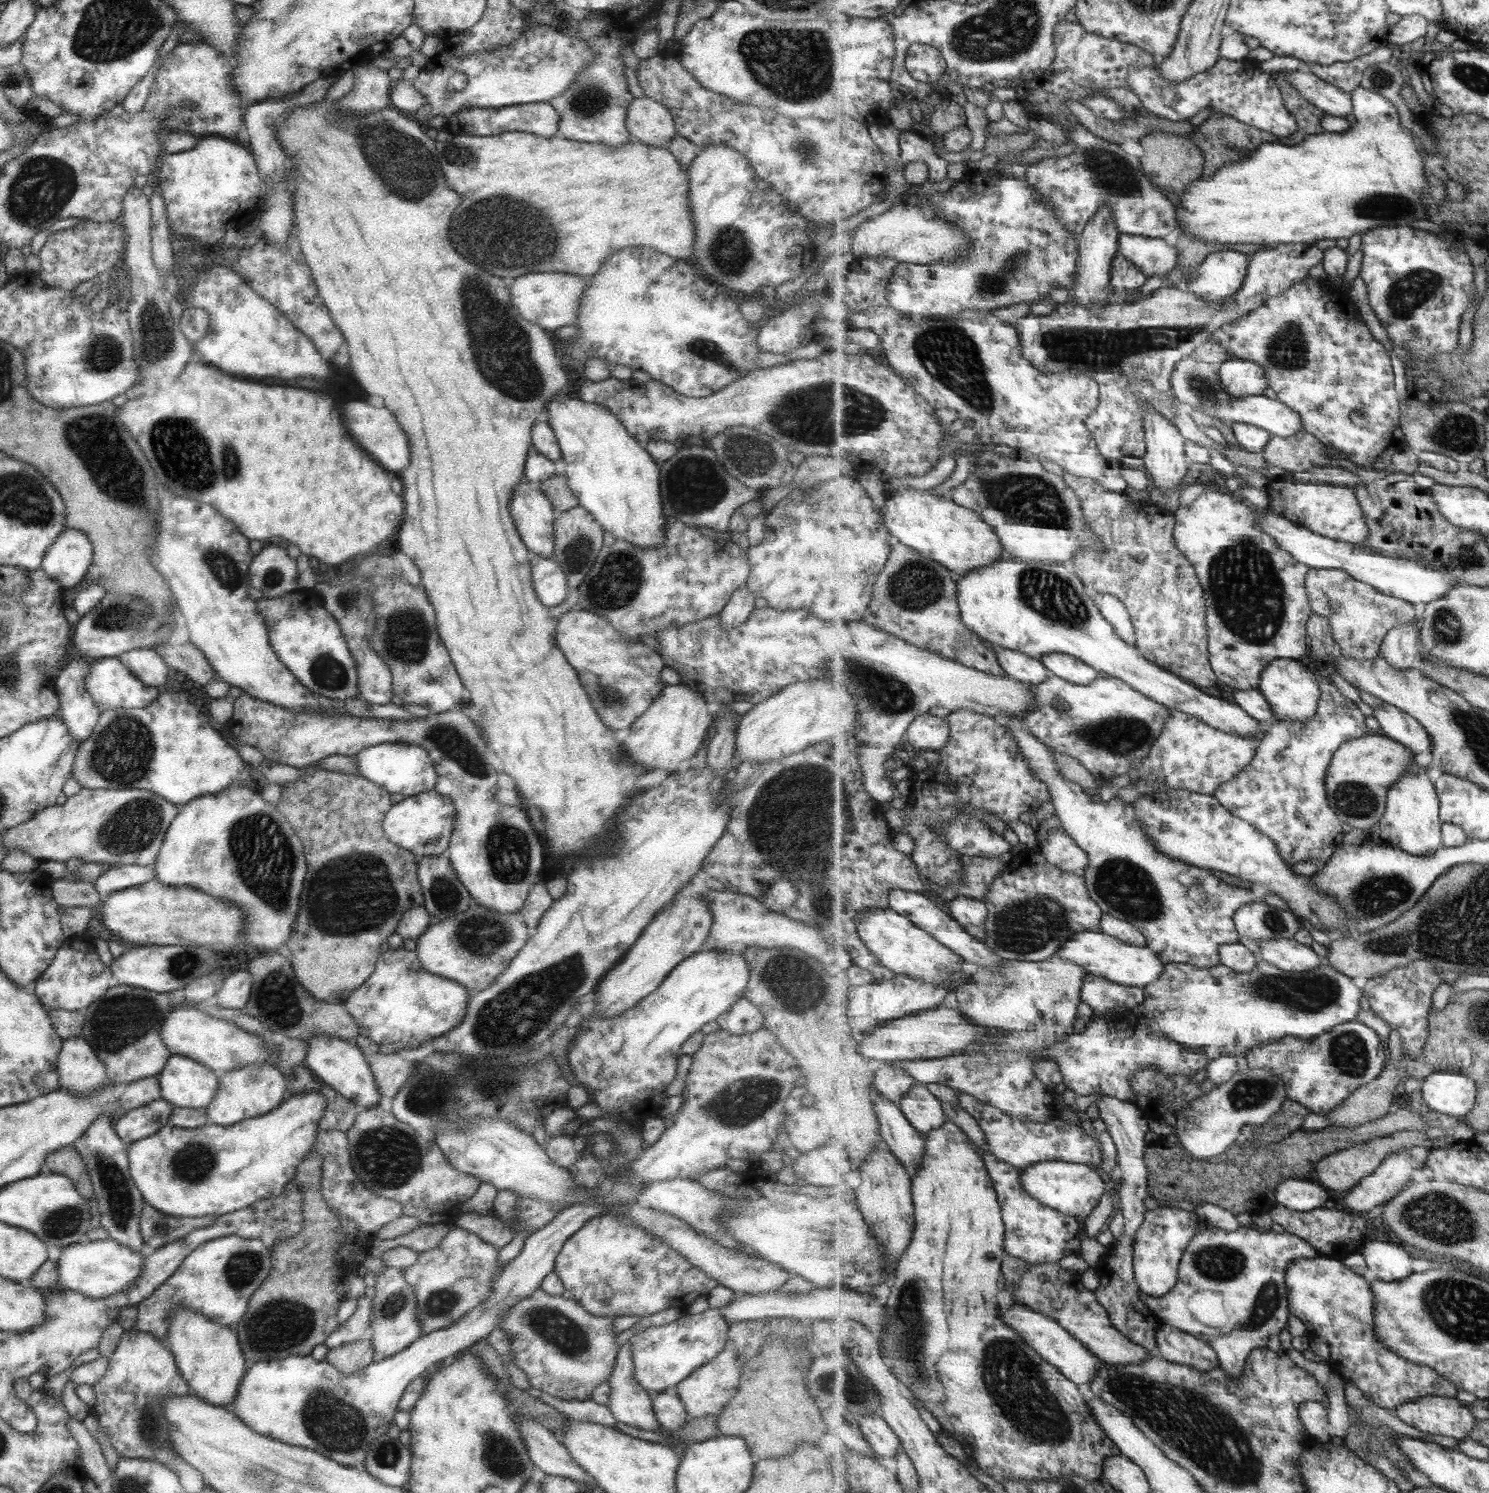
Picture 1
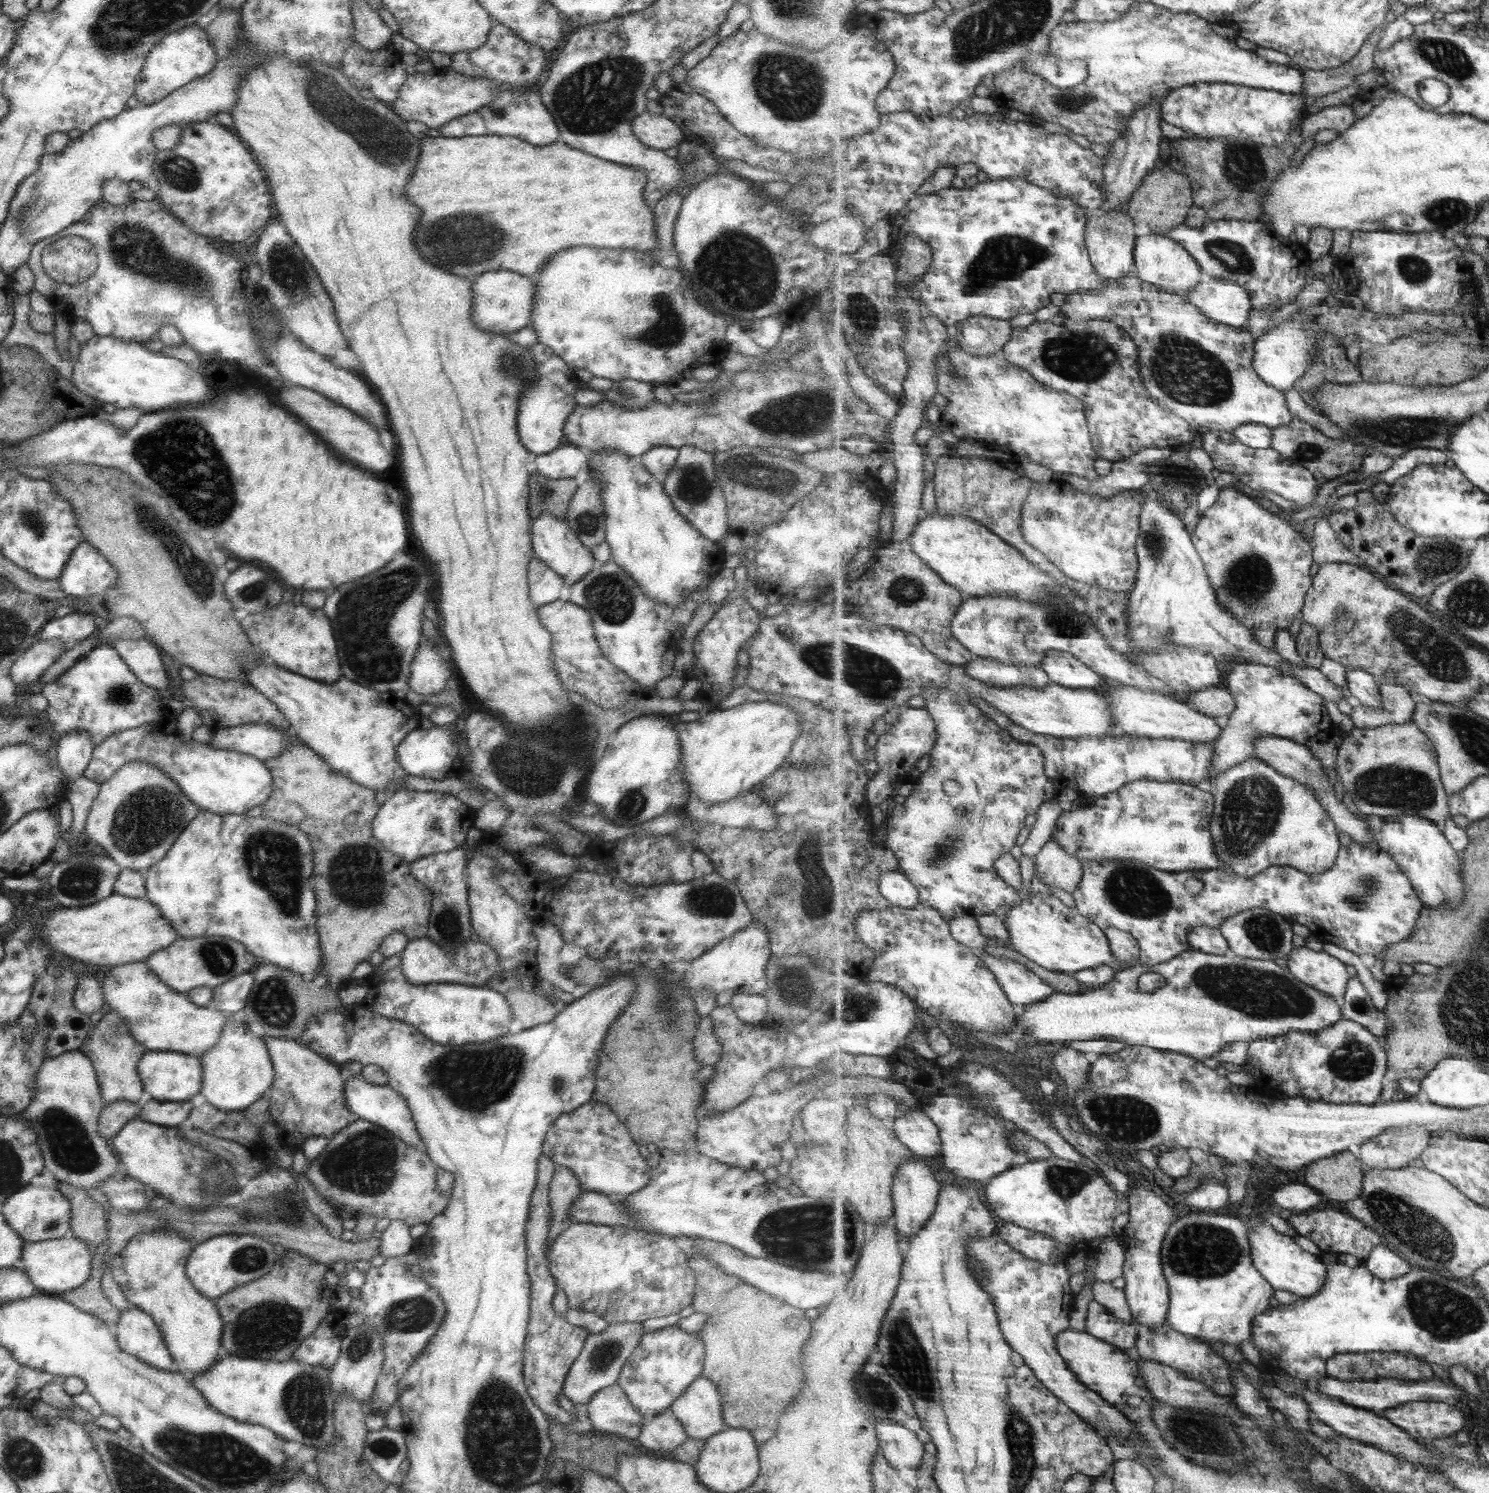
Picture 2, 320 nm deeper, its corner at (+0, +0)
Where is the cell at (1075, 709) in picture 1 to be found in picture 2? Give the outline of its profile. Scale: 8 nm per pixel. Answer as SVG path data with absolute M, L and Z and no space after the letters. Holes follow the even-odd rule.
M1129 685L1121 686L1121 688L1109 688L1109 692L1100 691L1111 703L1117 733L1204 744L1215 742L1222 733L1221 726L1217 724L1217 718L1199 712L1184 700L1163 693L1144 691Z

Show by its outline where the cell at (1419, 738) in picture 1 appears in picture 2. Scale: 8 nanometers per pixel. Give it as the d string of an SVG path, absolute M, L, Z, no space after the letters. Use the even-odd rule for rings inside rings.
M1348 669L1346 677L1345 688L1349 690L1356 703L1374 709L1383 708L1379 679L1374 674L1361 669Z

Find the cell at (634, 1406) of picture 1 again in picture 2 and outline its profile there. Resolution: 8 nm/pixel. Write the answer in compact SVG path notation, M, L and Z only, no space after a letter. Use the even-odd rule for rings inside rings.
M617 1384L595 1392L585 1408L592 1433L615 1434L633 1439L639 1434L642 1416L631 1406Z

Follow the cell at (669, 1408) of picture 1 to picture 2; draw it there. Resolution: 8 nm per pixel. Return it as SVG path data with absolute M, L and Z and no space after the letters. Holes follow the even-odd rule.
M670 1411L656 1414L655 1416L642 1416L639 1434L636 1436L637 1443L641 1449L650 1454L668 1455L669 1452L683 1444L687 1439L682 1424L676 1421L676 1418Z

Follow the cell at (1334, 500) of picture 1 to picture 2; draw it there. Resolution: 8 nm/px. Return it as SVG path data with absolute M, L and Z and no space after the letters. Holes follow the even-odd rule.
M1208 431L1202 435L1201 441L1203 442L1204 449L1213 458L1216 468L1221 473L1233 474L1237 480L1241 481L1243 485L1249 488L1253 488L1254 491L1259 493L1273 493L1279 495L1288 500L1292 500L1294 503L1298 503L1301 506L1299 510L1304 506L1312 506L1313 498L1317 496L1319 483L1318 477L1311 472L1311 469L1305 468L1302 464L1289 460L1286 456L1283 456L1278 450L1271 448L1251 448L1246 444L1243 444L1242 440L1239 440L1232 432L1225 431Z

